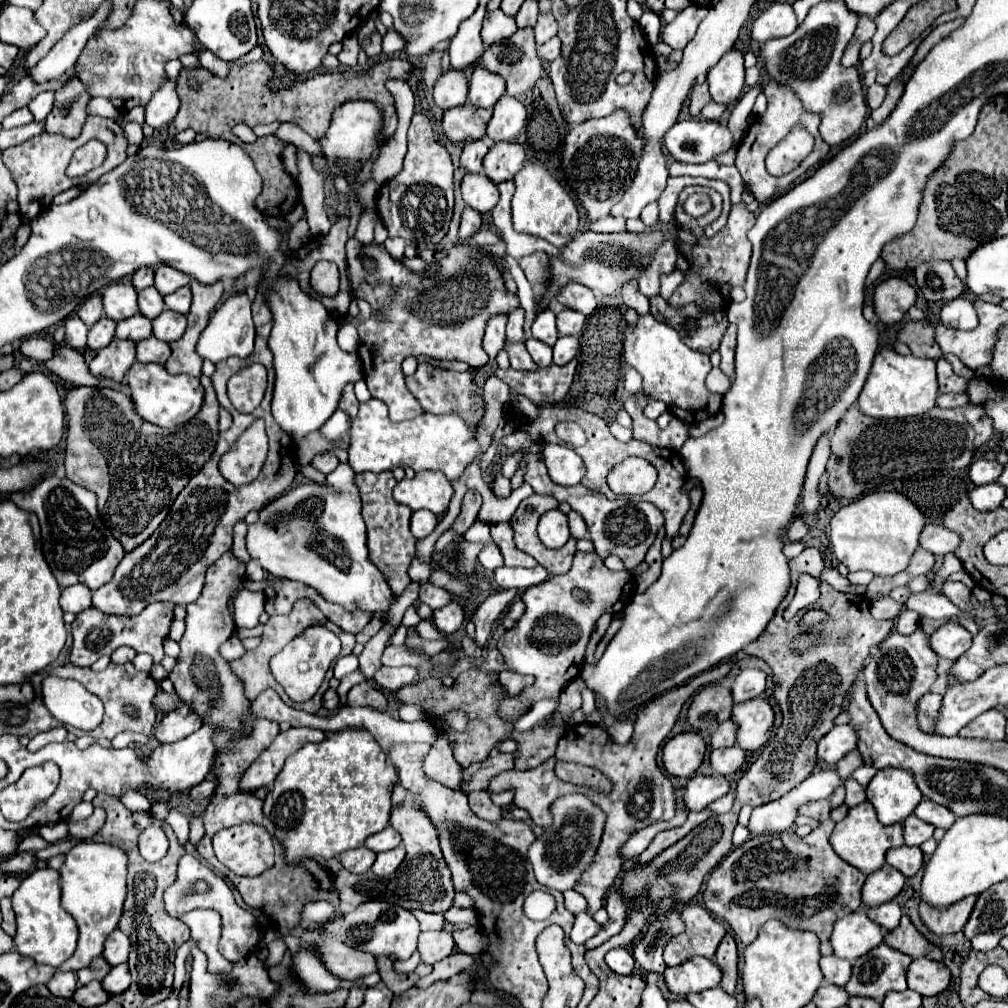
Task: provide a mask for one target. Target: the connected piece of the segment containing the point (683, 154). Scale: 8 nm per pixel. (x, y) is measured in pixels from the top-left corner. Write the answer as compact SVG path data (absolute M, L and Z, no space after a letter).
M707 119L677 121L663 135L663 145L677 161L683 163L707 163L715 155L737 147L725 125Z

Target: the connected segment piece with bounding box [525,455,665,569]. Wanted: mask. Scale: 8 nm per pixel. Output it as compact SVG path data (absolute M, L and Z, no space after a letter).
M529 455L529 457L525 457L525 461L527 461L525 483L529 483L541 495L553 495L559 501L567 501L571 505L571 509L577 511L585 519L591 541L595 545L595 553L601 559L605 559L609 555L617 555L625 561L625 565L629 569L645 559L649 545L655 541L657 529L665 523L665 519L661 517L661 511L655 505L651 505L651 503L635 503L633 505L633 501L627 501L627 499L609 501L605 495L591 491L583 485L575 485L575 487L555 485L547 475L547 469L545 469L545 463L541 461L541 455Z

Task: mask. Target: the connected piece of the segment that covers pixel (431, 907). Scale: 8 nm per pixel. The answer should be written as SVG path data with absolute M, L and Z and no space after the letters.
M403 803L399 807L393 807L391 825L401 833L403 847L407 849L407 857L403 859L401 867L385 881L383 879L379 881L373 871L367 871L363 875L353 875L345 869L337 871L333 879L335 879L339 899L343 903L349 903L351 907L363 905L367 901L385 901L385 903L399 905L409 911L421 909L427 913L445 913L449 907L453 907L455 889L453 889L451 873L437 845L437 833L433 825L429 825L429 819L425 819L425 813L421 813L417 805L413 803Z

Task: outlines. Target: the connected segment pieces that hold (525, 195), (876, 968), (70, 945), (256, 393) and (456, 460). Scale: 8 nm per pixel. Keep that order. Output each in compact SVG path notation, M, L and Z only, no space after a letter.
M525 163L515 175L515 195L513 195L513 225L517 231L541 237L555 247L567 245L579 231L579 211L575 201L569 197L565 187L555 179L555 175L541 163Z
M881 943L853 963L853 977L845 985L845 991L849 995L883 1001L887 991L907 989L905 975L911 961L913 959L909 955L889 947L887 943Z
M37 869L29 873L19 889L13 893L13 911L17 915L17 935L15 935L15 949L21 955L35 959L37 963L59 967L67 961L77 945L79 927L75 919L61 907L61 883L59 871L55 869Z
M249 365L241 373L235 373L227 383L227 393L235 409L251 413L259 403L267 387L267 371L263 365Z
M369 399L361 403L359 415L351 425L351 469L355 473L381 473L395 467L411 467L415 471L437 469L443 471L449 481L455 481L479 451L479 443L473 435L475 429L461 423L457 415L421 415L411 421L391 423L385 403Z

